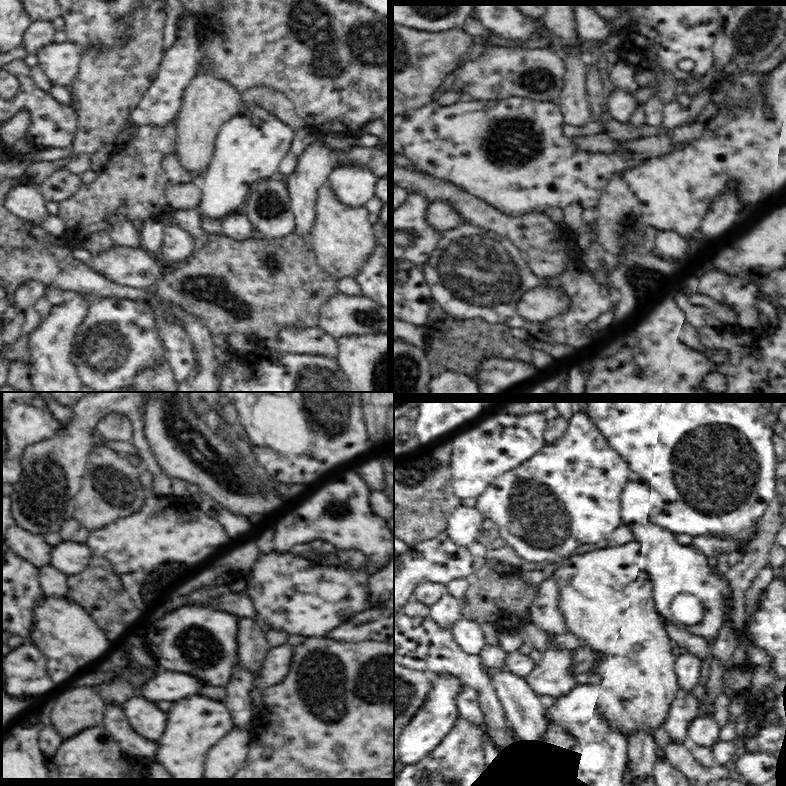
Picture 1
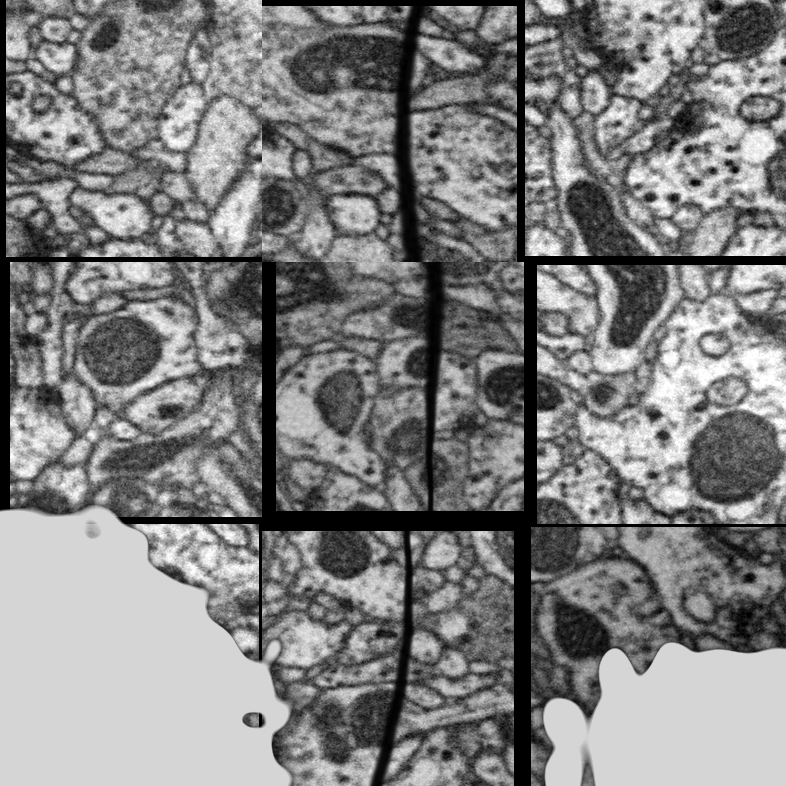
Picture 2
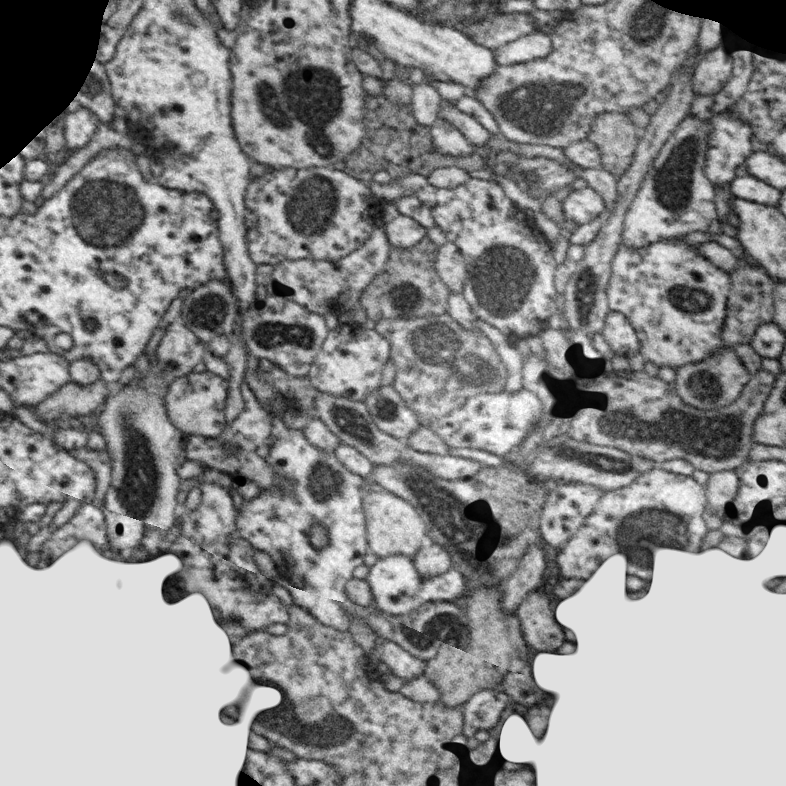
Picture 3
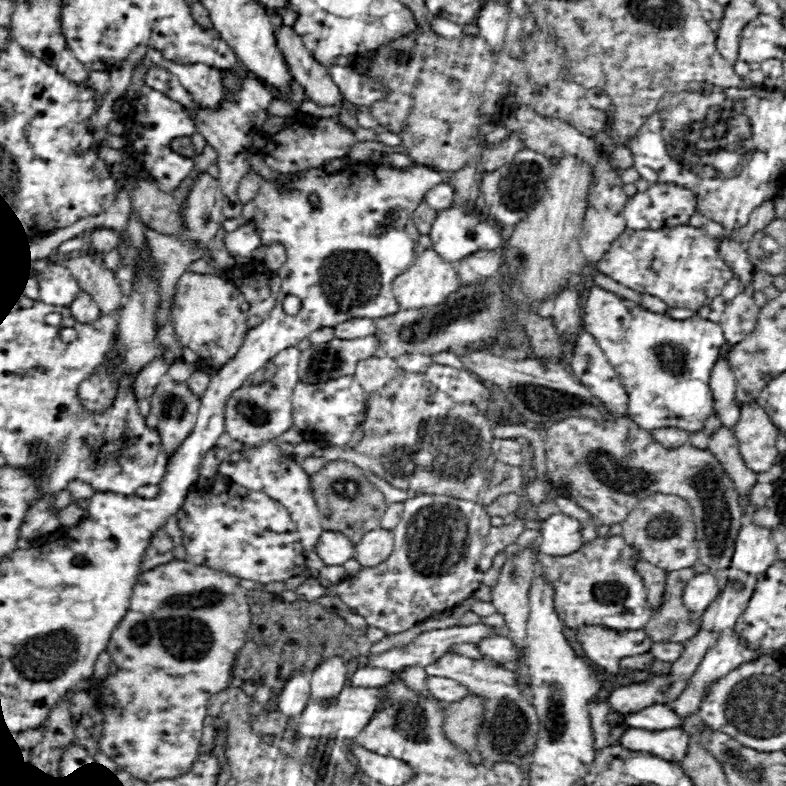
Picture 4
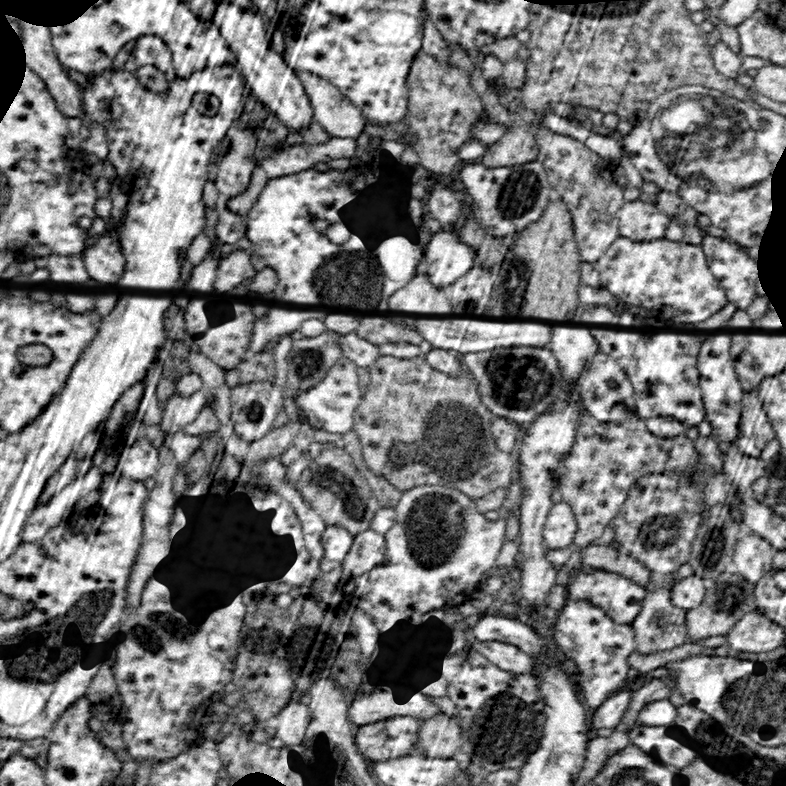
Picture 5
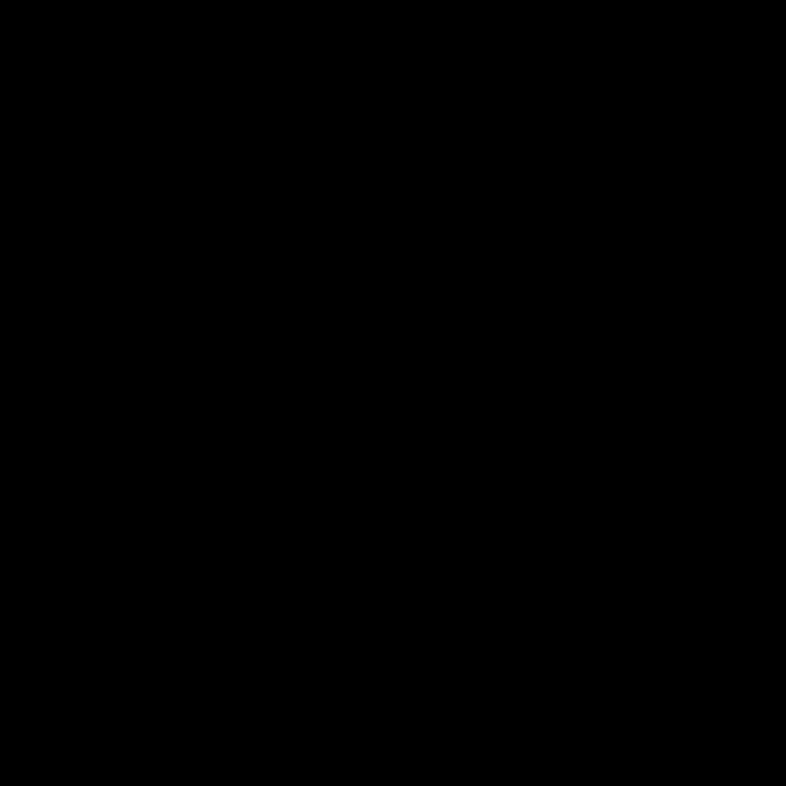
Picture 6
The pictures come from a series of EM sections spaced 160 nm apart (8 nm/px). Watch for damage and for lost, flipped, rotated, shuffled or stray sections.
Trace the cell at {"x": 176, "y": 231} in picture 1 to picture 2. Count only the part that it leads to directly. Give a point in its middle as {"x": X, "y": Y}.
{"x": 198, "y": 240}

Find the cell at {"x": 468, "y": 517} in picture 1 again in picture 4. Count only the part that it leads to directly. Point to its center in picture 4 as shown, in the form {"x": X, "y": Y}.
{"x": 335, "y": 549}

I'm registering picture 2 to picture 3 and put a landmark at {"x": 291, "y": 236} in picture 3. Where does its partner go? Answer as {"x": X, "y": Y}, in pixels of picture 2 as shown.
{"x": 563, "y": 502}

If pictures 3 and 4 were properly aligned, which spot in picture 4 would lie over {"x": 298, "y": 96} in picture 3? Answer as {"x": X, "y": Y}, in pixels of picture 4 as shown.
{"x": 181, "y": 633}

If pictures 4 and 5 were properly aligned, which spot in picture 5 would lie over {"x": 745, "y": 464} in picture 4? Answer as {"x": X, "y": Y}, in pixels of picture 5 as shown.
{"x": 745, "y": 458}

